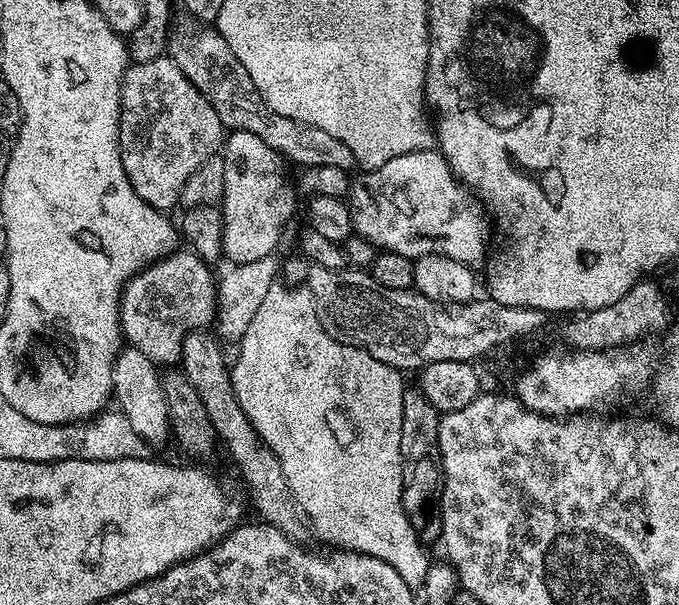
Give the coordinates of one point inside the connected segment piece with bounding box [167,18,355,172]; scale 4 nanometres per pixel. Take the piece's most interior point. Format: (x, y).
(197, 49)

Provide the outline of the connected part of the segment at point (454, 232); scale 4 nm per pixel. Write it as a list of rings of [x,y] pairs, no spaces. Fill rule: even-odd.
[[[429,150],[427,152],[415,152],[414,154],[402,154],[398,158],[390,158],[390,162],[386,162],[382,166],[365,171],[365,176],[360,176],[351,181],[350,191],[346,197],[349,212],[352,215],[352,231],[355,235],[368,239],[377,249],[393,252],[394,254],[402,254],[410,261],[417,261],[421,256],[445,256],[446,258],[454,258],[458,262],[469,266],[477,266],[484,260],[484,255],[488,252],[488,220],[484,217],[486,213],[485,205],[479,196],[472,191],[468,185],[456,179],[452,172],[452,168],[446,162],[446,158],[439,150]]]

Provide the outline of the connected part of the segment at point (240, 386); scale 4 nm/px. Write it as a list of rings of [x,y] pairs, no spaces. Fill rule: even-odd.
[[[273,282],[262,306],[250,318],[246,334],[238,341],[240,353],[230,368],[238,406],[242,406],[260,439],[282,462],[282,472],[286,474],[297,509],[322,539],[336,544],[332,546],[340,550],[382,558],[382,562],[402,574],[406,586],[423,589],[430,559],[402,506],[404,459],[400,443],[406,381],[400,377],[401,369],[378,362],[366,350],[330,338],[318,315],[317,301],[292,300],[292,294],[293,289],[285,283]]]

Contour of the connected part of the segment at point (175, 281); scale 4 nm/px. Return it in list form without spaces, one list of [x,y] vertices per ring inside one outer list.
[[[177,250],[136,273],[120,296],[123,339],[157,366],[179,365],[185,336],[207,329],[217,319],[218,280],[208,268],[197,252]]]

